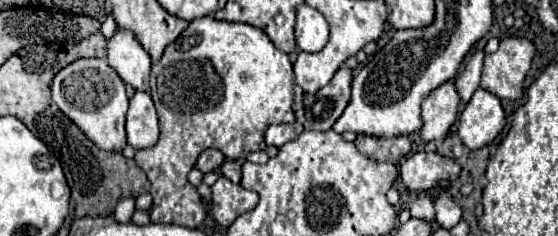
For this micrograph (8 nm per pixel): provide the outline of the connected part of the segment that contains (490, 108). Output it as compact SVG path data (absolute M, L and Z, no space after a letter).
M478 88L458 120L458 136L470 150L490 144L506 126L506 114L500 98Z

